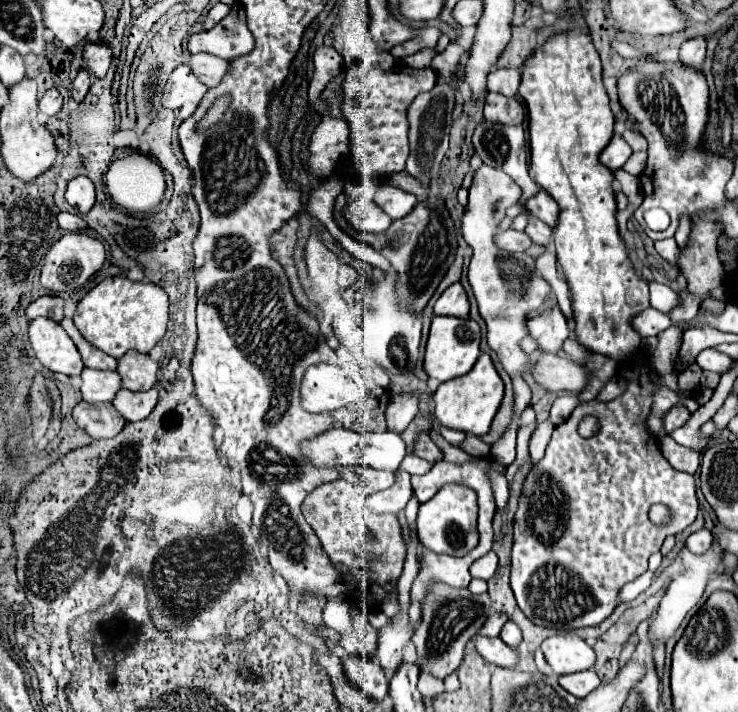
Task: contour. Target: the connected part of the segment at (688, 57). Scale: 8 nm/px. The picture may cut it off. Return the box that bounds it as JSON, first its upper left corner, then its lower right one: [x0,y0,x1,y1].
[680,39,706,69]

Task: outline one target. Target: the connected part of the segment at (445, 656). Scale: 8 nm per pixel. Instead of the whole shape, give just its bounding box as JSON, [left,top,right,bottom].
[412,585,492,679]

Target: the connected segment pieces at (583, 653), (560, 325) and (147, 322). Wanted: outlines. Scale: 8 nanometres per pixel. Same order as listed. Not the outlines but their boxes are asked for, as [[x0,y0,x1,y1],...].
[[542,633,596,675],[528,305,570,353],[74,277,168,359]]

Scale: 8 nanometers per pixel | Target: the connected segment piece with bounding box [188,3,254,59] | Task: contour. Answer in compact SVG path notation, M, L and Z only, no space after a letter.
M240 3L232 7L232 11L210 31L196 33L188 39L190 53L210 53L222 59L234 59L252 51L254 39L246 27L246 15Z

